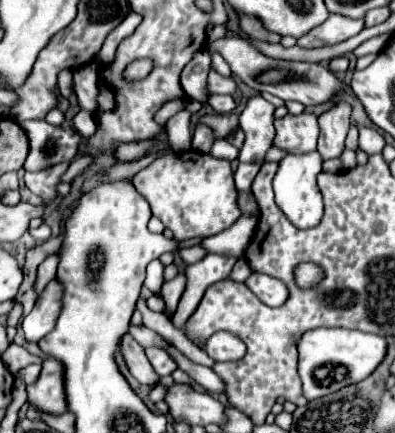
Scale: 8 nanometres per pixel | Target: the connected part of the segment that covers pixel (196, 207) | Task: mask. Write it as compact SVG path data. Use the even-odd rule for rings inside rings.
M170 152L134 176L134 186L148 200L152 214L174 232L174 240L206 238L230 228L238 218L236 186L230 162L202 152Z

